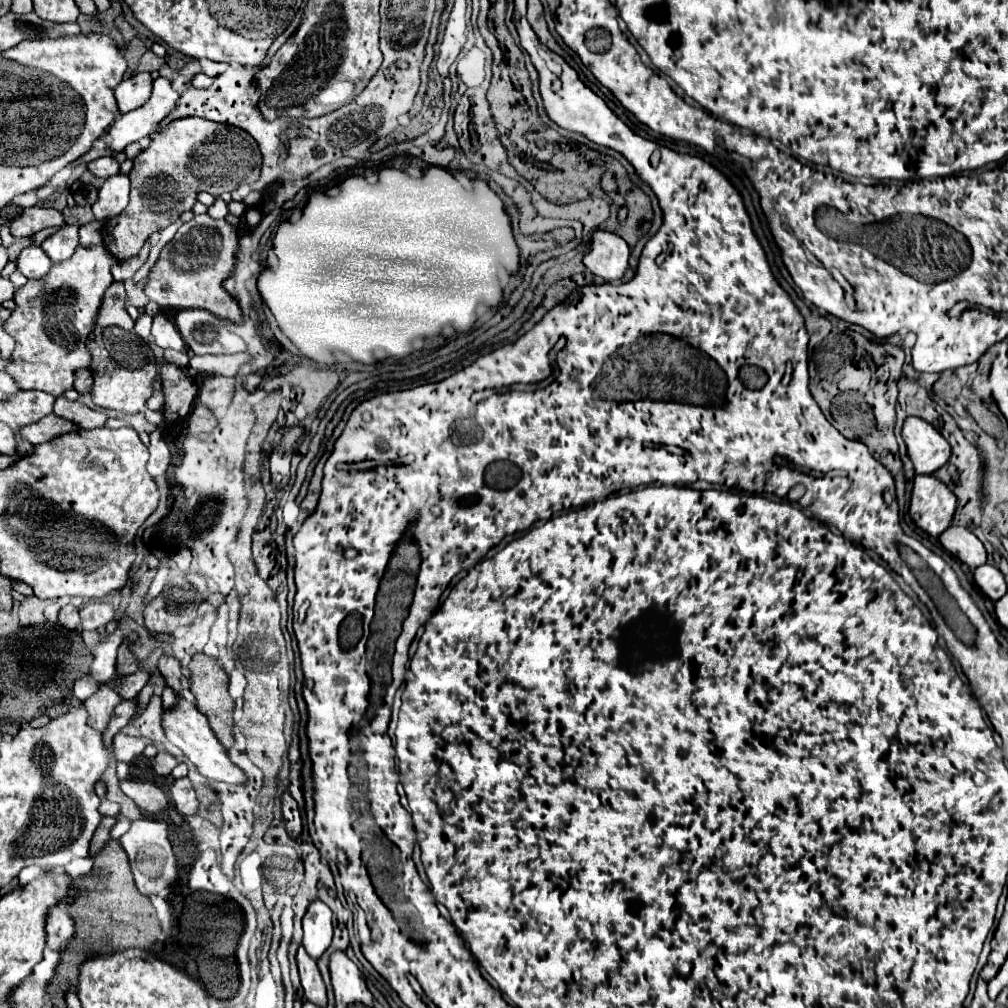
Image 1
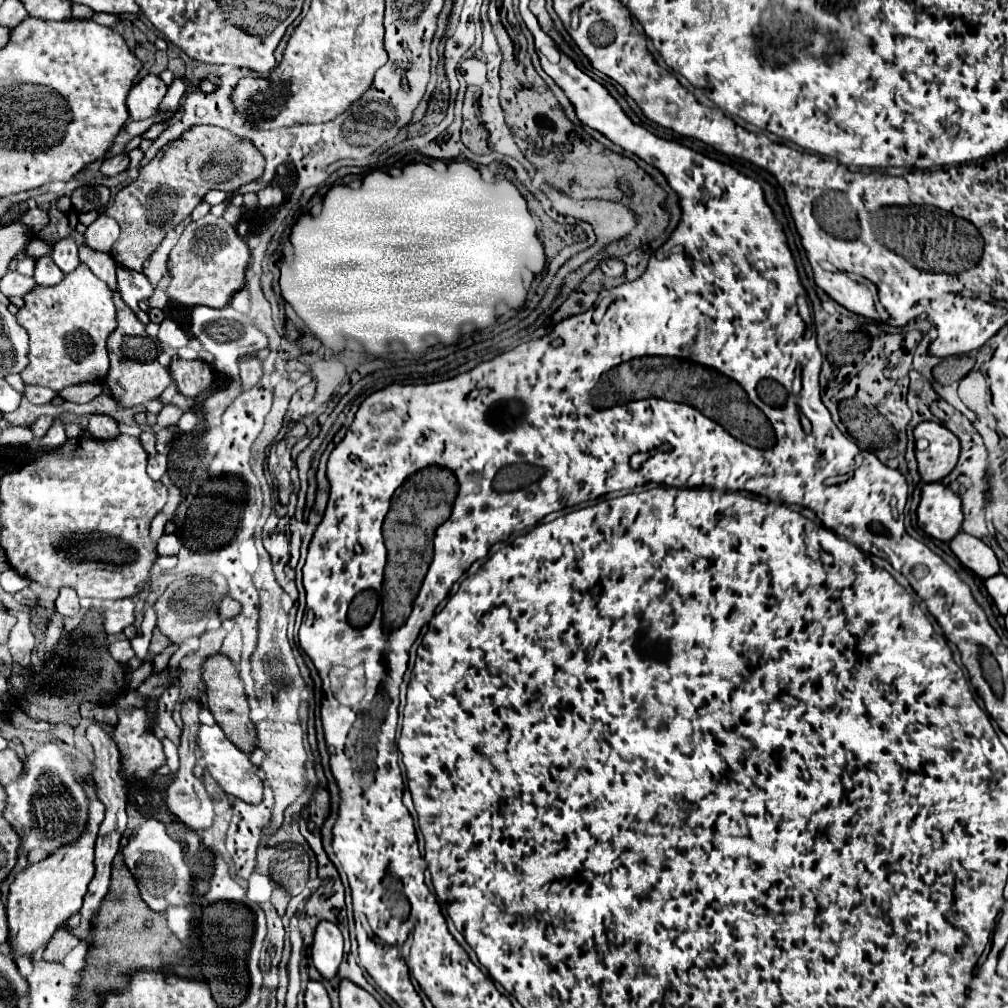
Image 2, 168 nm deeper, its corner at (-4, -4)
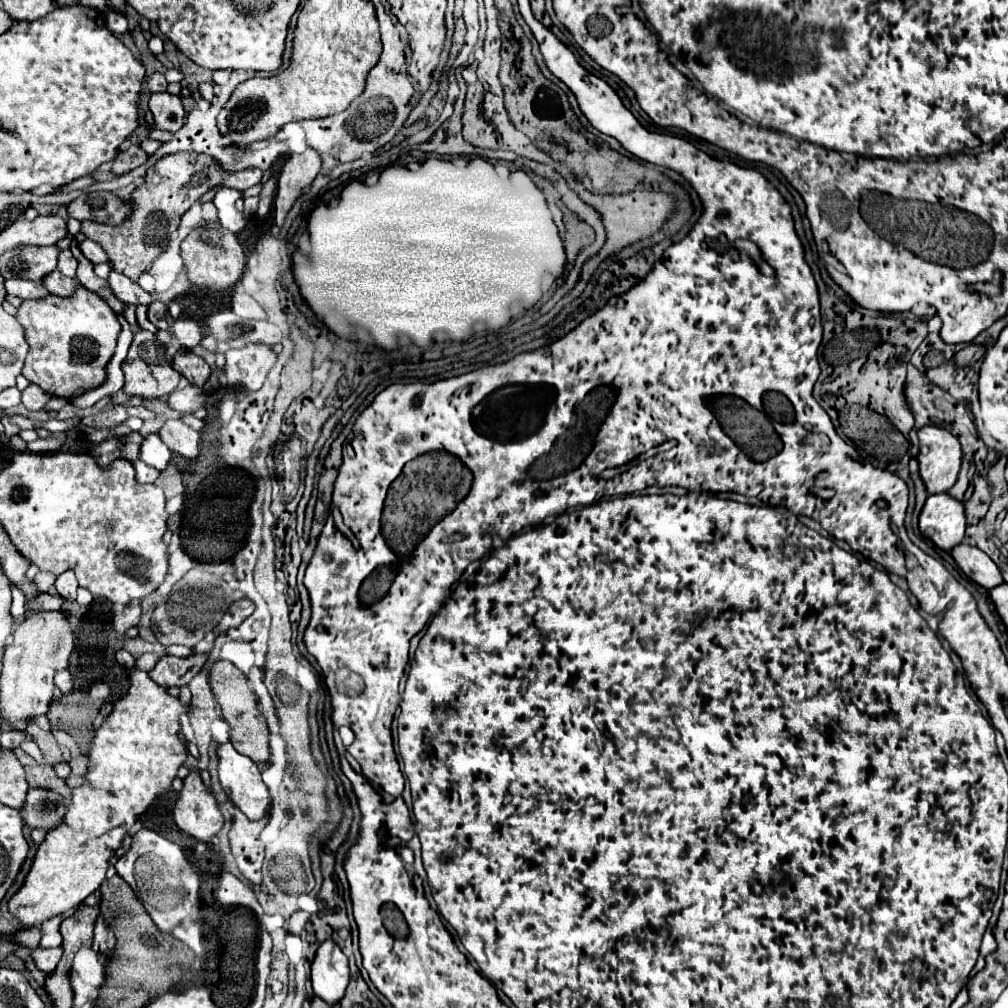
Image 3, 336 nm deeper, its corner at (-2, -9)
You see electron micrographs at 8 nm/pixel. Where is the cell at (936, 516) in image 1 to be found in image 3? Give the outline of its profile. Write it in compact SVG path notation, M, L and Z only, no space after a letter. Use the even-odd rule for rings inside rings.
M948 493L930 495L920 513L920 533L936 547L950 551L962 543L966 529L964 505Z

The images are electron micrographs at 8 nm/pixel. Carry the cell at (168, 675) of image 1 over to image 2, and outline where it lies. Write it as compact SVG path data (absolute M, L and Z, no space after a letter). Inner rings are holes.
M186 698L180 702L180 714L182 714L182 736L180 736L180 746L178 746L178 754L180 754L180 768L178 774L174 778L174 782L168 786L168 794L166 794L166 804L170 808L170 812L184 822L186 826L190 826L192 830L204 830L208 826L212 826L214 820L214 810L212 810L212 800L206 794L206 788L202 784L200 778L196 778L192 774L194 762L196 762L196 726L198 726L198 710L200 704L194 698Z

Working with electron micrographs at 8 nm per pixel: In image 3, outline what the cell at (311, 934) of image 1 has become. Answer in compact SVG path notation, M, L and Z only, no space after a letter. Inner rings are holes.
M334 941L320 943L312 963L312 987L314 993L328 1005L342 1001L350 981L348 957Z

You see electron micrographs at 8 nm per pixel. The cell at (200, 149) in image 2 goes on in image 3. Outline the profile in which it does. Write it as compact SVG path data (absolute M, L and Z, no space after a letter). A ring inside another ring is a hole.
M174 153L162 157L144 177L144 183L132 193L132 215L126 219L124 225L104 225L96 221L82 221L82 233L96 241L108 255L108 265L138 281L140 273L146 271L152 261L166 249L172 231L176 231L180 217L184 211L190 209L194 201L198 201L212 185L228 185L234 189L248 189L262 179L260 169L246 169L240 173L224 173L216 167L212 159L206 159L198 153Z

